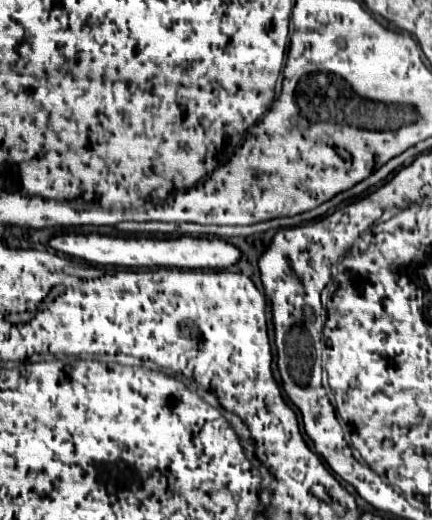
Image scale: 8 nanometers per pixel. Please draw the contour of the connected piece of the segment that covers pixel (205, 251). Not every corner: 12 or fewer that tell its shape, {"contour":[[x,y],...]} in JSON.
{"contour":[[61,234],[49,246],[91,264],[223,270],[221,238]]}

